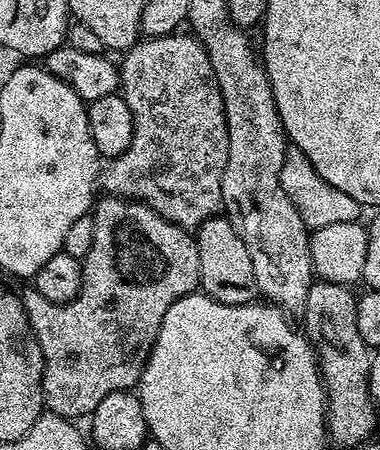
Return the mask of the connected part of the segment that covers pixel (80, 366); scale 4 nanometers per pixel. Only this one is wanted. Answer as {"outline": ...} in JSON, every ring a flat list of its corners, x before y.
{"outline":[[105,195,105,198,98,200,91,210,91,216,95,223,95,239,91,243,91,251,83,258,81,266,81,290,77,292,77,297,63,303,55,303,47,299,42,293,37,292,36,288,29,287,26,293,23,293,25,302,25,314,31,323,33,333,39,343,39,351,43,351,43,395,45,396,45,409,57,416,70,419,77,417,88,418,107,399,107,395,112,393,123,393,132,390,137,382,141,380,141,372,147,363,149,353,153,350,155,339,159,335,159,327,163,323,163,315,179,299,183,299,188,293,198,292,201,284,199,275,199,251,194,234,188,229,179,227,163,215,159,215,151,207,147,207,142,201,130,201,127,197,118,197,116,195]]}

